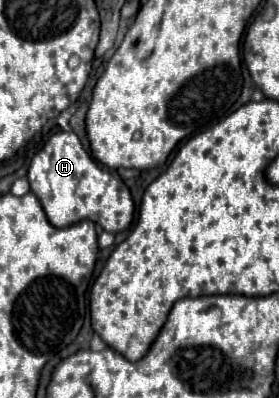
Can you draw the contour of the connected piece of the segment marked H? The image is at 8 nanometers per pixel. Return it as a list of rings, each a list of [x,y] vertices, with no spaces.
[[[54,133],[34,155],[28,169],[28,181],[32,193],[40,199],[44,213],[54,227],[70,227],[88,219],[108,233],[118,233],[128,229],[134,219],[130,189],[86,153],[76,133]]]

